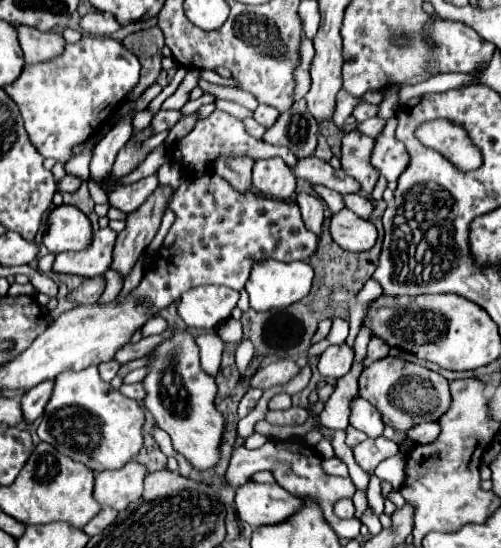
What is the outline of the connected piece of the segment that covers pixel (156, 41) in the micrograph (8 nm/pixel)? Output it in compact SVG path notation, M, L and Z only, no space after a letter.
M158 26L154 28L148 28L148 30L140 30L140 32L134 32L130 36L126 36L122 40L122 44L134 52L142 64L142 74L140 74L140 82L138 86L130 92L128 100L136 100L146 88L150 88L156 78L160 76L160 64L162 64L162 54L160 50L164 48L164 36L160 32Z

